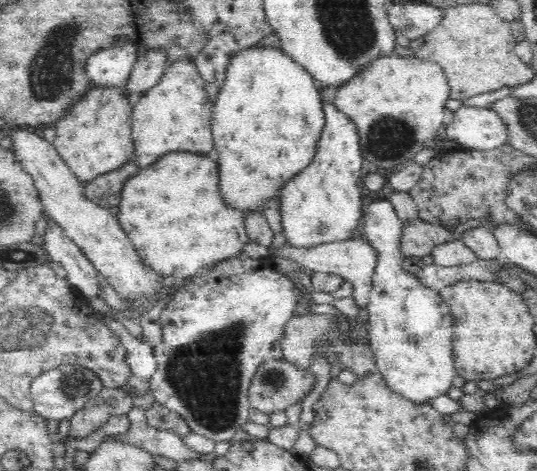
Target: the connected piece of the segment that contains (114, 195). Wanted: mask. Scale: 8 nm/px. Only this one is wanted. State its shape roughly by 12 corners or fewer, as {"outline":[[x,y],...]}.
{"outline":[[132,162],[98,176],[84,197],[102,209],[118,207],[123,185],[138,172]]}

